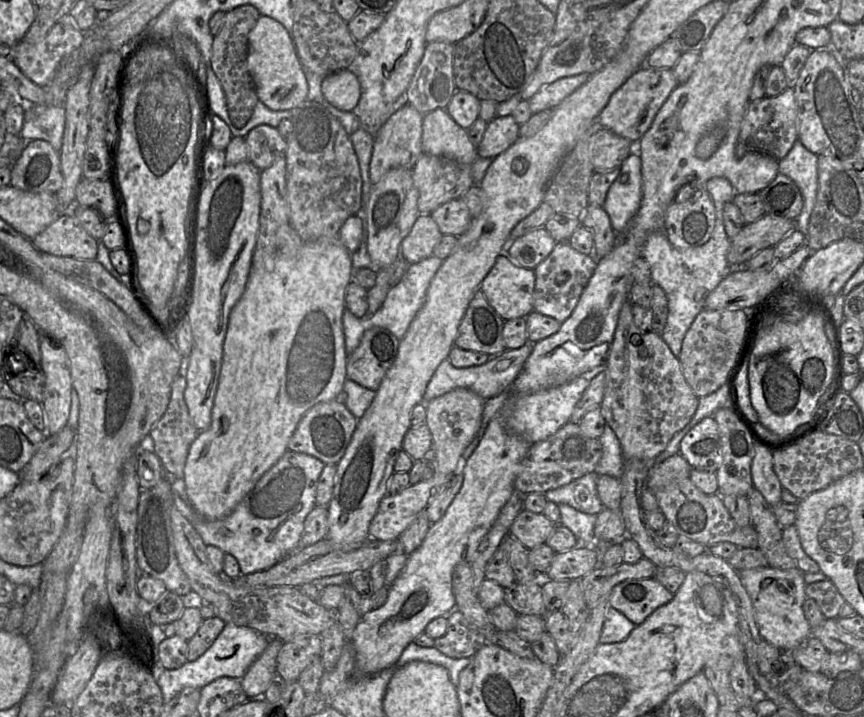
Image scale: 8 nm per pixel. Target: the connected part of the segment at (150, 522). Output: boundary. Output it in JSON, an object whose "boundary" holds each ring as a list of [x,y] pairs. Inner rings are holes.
{"boundary":[[[166,476],[150,489],[141,490],[137,508],[136,560],[143,575],[149,575],[164,582],[167,591],[194,600],[192,588],[186,574],[181,569],[174,547],[171,529],[171,509],[174,504],[171,492],[172,479]]]}

